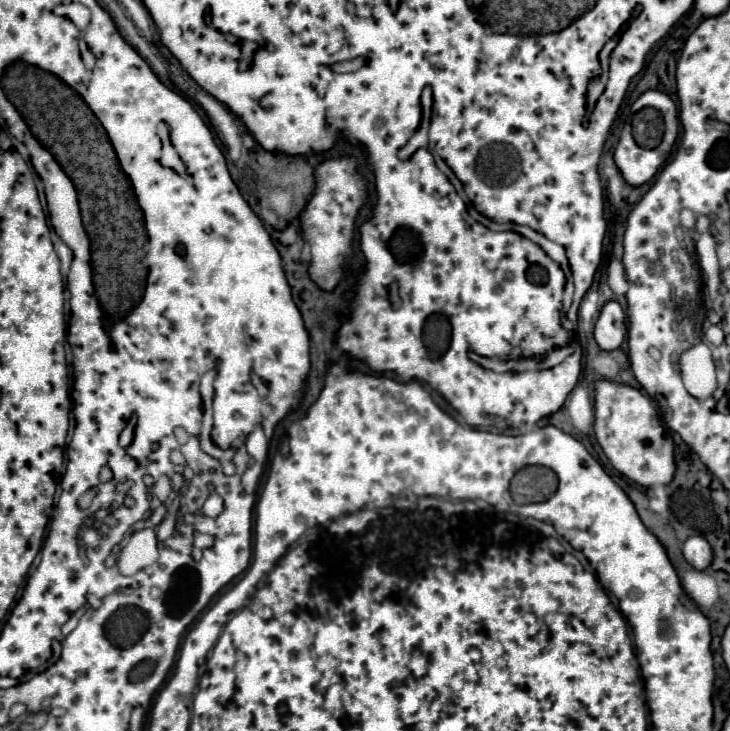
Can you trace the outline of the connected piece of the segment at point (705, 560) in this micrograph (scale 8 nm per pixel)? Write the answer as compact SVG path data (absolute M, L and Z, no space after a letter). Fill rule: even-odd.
M690 536L682 546L682 554L686 562L696 570L704 570L712 562L712 548L702 536Z

